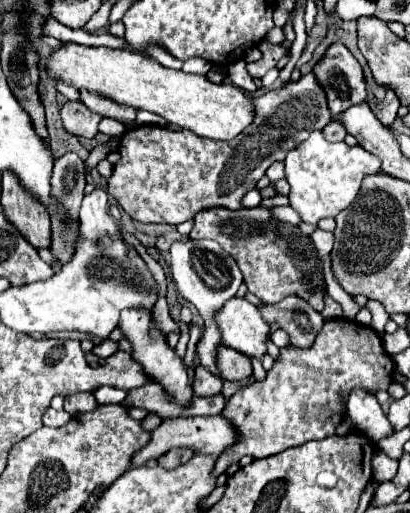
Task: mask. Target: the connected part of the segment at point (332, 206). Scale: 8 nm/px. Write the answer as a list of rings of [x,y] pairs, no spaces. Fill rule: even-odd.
[[[311,132],[311,136],[295,150],[287,154],[287,182],[291,184],[291,206],[301,214],[303,222],[317,224],[321,218],[335,218],[343,208],[347,208],[359,192],[361,180],[367,174],[379,172],[381,164],[371,152],[361,146],[347,146],[345,142],[327,142],[321,132]]]

